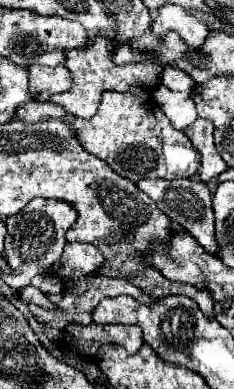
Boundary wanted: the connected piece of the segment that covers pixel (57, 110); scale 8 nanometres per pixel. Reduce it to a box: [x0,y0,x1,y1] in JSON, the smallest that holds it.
[17,100,65,122]

